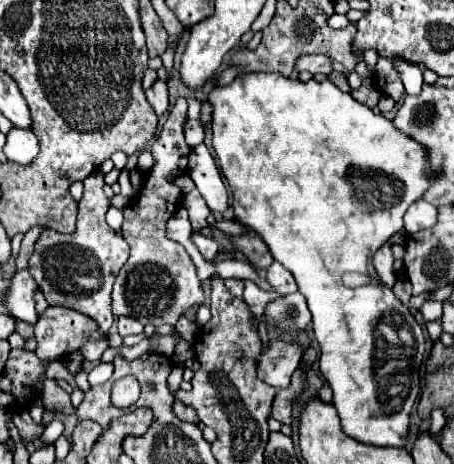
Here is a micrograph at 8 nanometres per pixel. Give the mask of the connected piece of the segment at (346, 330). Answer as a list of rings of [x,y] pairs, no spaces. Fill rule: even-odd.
[[[253,72],[253,74],[237,76],[229,86],[213,88],[207,98],[213,104],[213,148],[217,152],[217,164],[223,170],[225,178],[229,180],[229,186],[233,192],[232,205],[235,218],[237,221],[255,228],[261,234],[265,244],[271,248],[273,258],[279,264],[283,264],[287,270],[291,270],[291,274],[297,280],[299,292],[307,298],[309,310],[313,314],[315,338],[321,346],[319,366],[321,366],[325,380],[331,384],[333,404],[339,412],[341,426],[343,426],[345,434],[349,434],[351,438],[355,438],[363,444],[405,446],[407,444],[407,430],[409,430],[409,414],[411,414],[411,408],[413,408],[417,394],[419,394],[419,366],[421,366],[423,352],[425,352],[425,336],[423,336],[417,320],[411,316],[409,310],[403,310],[403,304],[395,298],[395,294],[391,294],[389,288],[379,286],[379,278],[377,278],[375,268],[371,266],[371,258],[377,252],[377,248],[381,248],[395,232],[399,232],[403,228],[403,216],[405,216],[407,208],[413,202],[423,198],[427,186],[435,178],[435,170],[429,164],[427,148],[423,144],[407,138],[407,134],[403,134],[399,128],[395,128],[395,124],[391,120],[387,120],[383,114],[373,114],[371,108],[353,100],[349,94],[341,92],[329,80],[301,82],[301,80],[285,78],[281,74]],[[345,272],[365,274],[371,278],[371,282],[365,286],[359,286],[359,288],[349,288],[343,284]]]

